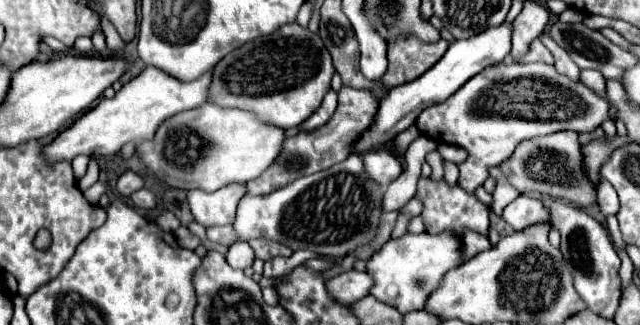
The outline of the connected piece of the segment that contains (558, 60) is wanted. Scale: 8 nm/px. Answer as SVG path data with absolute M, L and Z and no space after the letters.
M547 33L539 35L539 39L543 41L543 45L553 53L555 57L555 69L567 77L571 77L573 81L579 81L579 67L571 61L571 57L567 55L567 51L563 51Z

